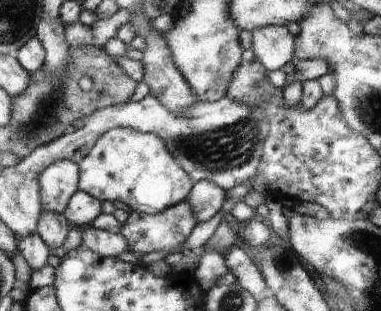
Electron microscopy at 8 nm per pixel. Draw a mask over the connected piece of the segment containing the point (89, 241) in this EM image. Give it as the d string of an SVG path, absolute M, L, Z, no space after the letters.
M92 226L82 229L82 244L100 256L117 257L128 251L128 242L122 233L113 233Z

